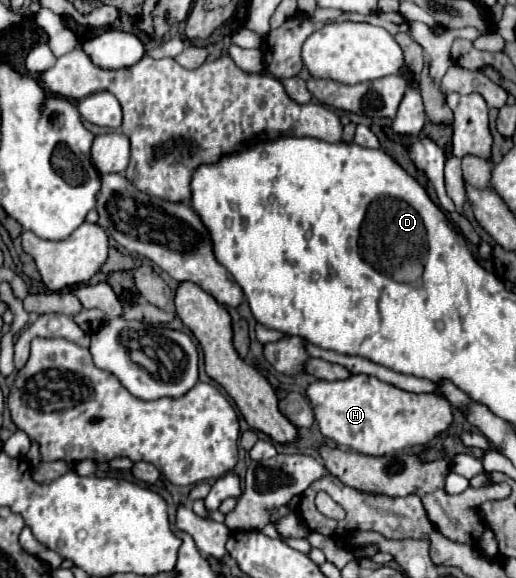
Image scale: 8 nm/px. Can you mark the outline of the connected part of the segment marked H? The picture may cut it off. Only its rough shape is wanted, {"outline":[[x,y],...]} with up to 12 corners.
{"outline":[[371,375],[307,387],[321,433],[363,455],[427,445],[451,403]]}

